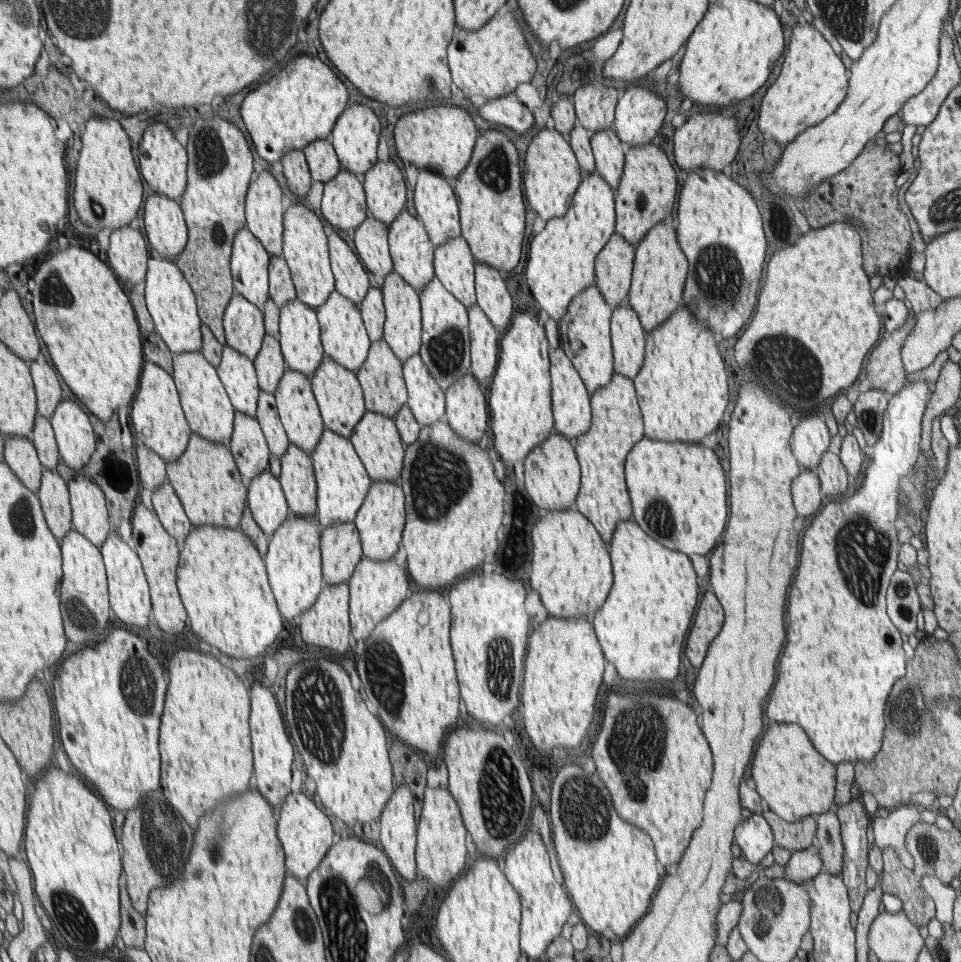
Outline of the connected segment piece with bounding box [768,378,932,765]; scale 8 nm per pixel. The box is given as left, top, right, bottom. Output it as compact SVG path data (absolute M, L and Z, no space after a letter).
M906 378L905 385L898 394L894 394L888 400L888 408L885 410L883 416L883 429L877 443L873 445L872 450L872 464L868 465L862 485L858 490L840 500L840 502L828 503L824 508L819 509L816 517L804 532L802 540L800 540L799 547L799 564L792 582L792 596L788 596L788 632L792 632L792 640L788 640L788 652L784 652L784 660L780 660L780 676L775 686L771 698L768 699L768 718L771 721L786 722L800 724L800 726L807 732L808 738L812 741L814 748L835 765L841 762L858 762L872 760L873 756L880 750L883 744L883 736L885 731L885 710L886 700L891 693L892 687L896 684L898 678L902 678L907 673L907 658L902 649L902 638L900 631L896 625L891 621L891 618L886 612L888 585L895 573L896 564L898 564L898 530L896 530L896 518L898 512L903 506L903 487L906 484L905 478L911 476L914 466L918 458L920 458L920 433L925 413L925 408L930 402L932 391L928 389L925 380L908 381Z

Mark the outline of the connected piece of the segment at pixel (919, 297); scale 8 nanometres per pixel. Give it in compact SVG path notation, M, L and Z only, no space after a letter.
M912 275L900 276L893 280L892 284L898 284L902 287L915 314L924 312L929 308L938 308L944 301L924 280L918 281Z

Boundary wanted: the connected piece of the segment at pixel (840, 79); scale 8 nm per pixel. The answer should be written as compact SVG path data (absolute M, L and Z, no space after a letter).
M802 20L800 26L794 26L788 48L781 73L762 98L758 116L760 130L782 147L830 116L845 99L849 85L846 66L812 23Z

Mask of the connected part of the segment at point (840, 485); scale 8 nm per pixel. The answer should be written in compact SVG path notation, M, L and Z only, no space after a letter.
M826 451L816 468L816 474L821 482L823 494L832 497L846 491L849 476L846 474L844 464L840 462L840 455Z

